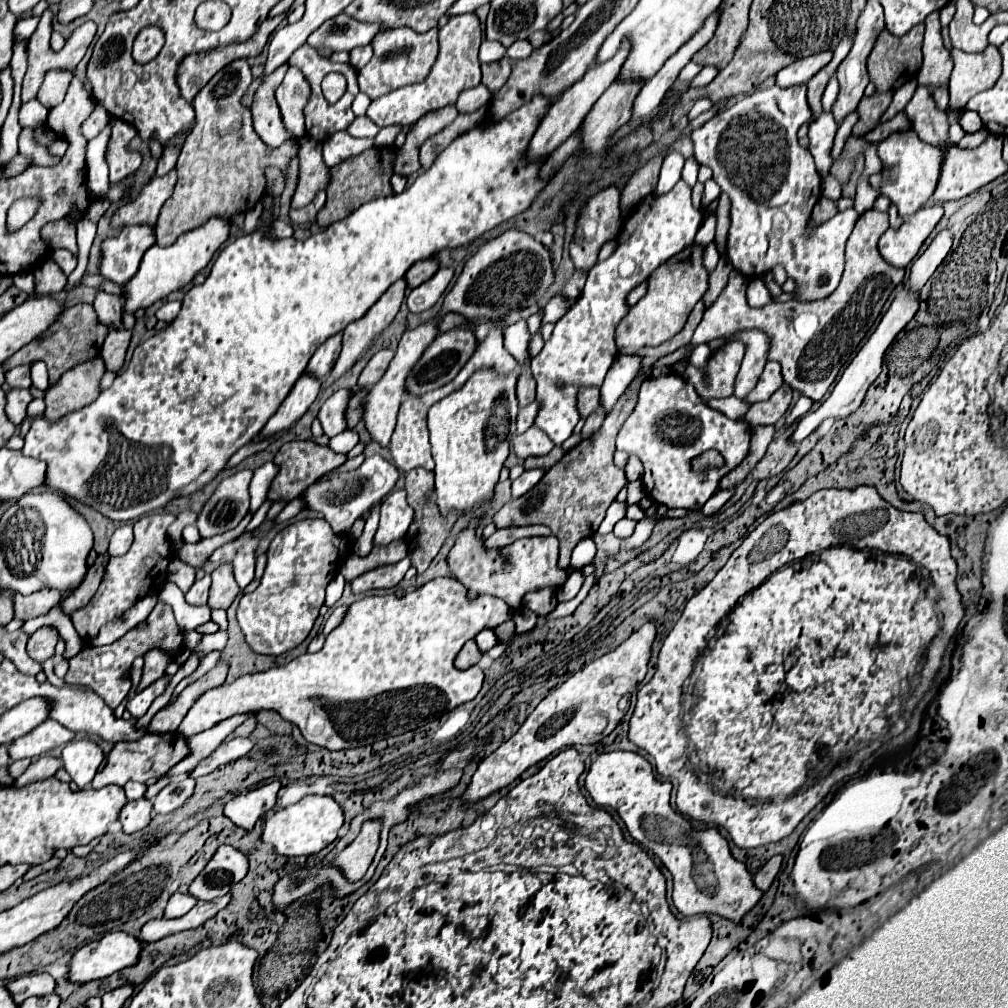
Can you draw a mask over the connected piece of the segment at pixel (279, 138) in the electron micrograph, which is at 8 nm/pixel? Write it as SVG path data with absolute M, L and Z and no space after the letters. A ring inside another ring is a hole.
M285 62L283 66L279 66L279 70L267 74L267 78L263 78L263 84L257 88L253 96L251 112L255 130L261 136L261 140L267 142L267 146L271 148L279 148L283 142L293 140L293 134L283 126L279 106L275 102L275 88L281 84L287 68L289 64Z

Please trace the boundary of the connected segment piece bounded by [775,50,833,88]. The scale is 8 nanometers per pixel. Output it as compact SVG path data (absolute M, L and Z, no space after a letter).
M825 50L825 54L813 54L811 58L803 58L799 62L793 62L791 66L785 66L775 76L775 84L779 86L793 86L793 84L805 84L809 78L813 78L821 68L825 68L833 58L833 50Z

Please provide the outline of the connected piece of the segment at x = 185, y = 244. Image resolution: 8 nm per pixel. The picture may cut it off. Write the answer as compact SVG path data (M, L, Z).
M211 216L199 228L193 228L191 232L181 234L171 246L167 246L167 248L157 246L157 244L151 246L145 252L143 260L141 260L139 272L125 286L123 308L127 312L135 312L137 308L149 308L153 302L165 298L169 292L179 290L179 288L191 284L191 280L195 278L195 274L199 274L211 262L213 254L227 242L229 232L231 232L231 222L227 218L223 218L223 216Z

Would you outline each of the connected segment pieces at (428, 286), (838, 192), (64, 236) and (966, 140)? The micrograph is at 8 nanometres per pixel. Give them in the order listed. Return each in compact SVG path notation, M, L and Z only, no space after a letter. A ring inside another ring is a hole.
M441 268L431 280L427 280L421 286L413 288L409 292L409 296L407 296L407 308L409 308L409 312L419 314L419 312L431 308L441 298L441 294L445 292L445 288L449 286L453 274L455 274L453 268Z
M831 174L822 177L821 194L831 200L837 202L842 196L841 184Z
M59 220L55 224L47 224L43 228L43 240L51 248L67 248L77 258L77 240L75 240L75 226L67 220Z
M979 130L975 134L967 134L967 136L961 138L961 142L957 142L957 146L961 146L961 148L977 148L985 140L985 136L987 136L985 130Z

